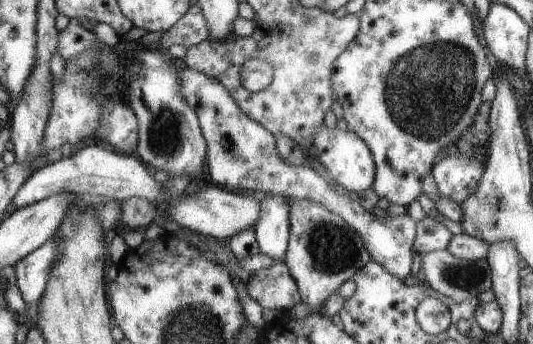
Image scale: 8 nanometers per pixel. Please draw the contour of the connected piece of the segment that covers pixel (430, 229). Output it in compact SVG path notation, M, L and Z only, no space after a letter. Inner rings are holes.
M425 217L418 222L415 238L416 253L428 254L432 250L444 250L454 238L452 232L438 219Z

